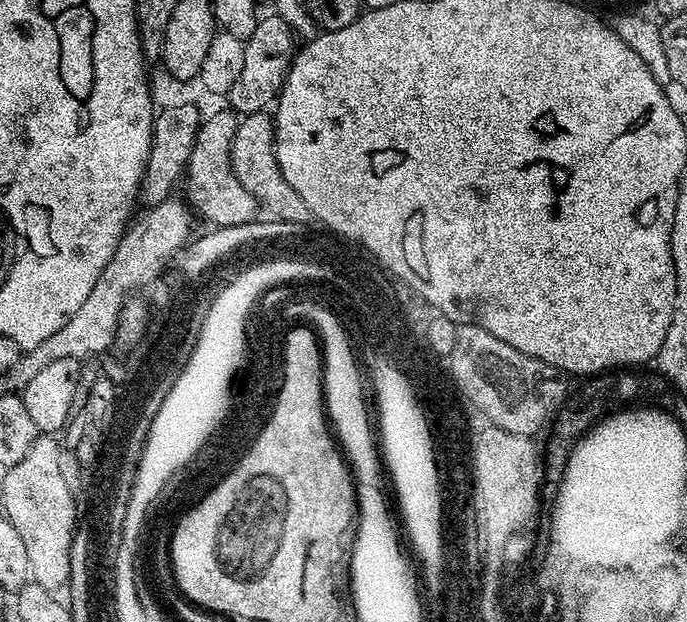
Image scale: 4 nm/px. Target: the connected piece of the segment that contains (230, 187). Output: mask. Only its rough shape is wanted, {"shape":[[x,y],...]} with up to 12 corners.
{"shape":[[235,111],[201,123],[187,203],[221,228],[249,224],[255,198],[232,169]]}

